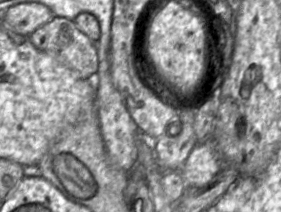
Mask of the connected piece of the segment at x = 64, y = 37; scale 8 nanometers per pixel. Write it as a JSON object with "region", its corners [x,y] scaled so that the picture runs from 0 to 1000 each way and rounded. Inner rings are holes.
{"region":[[[189,75],[174,104],[128,137],[103,184],[132,231],[178,255],[295,373],[317,373],[324,354],[349,340],[342,212],[274,127],[260,94]]]}

